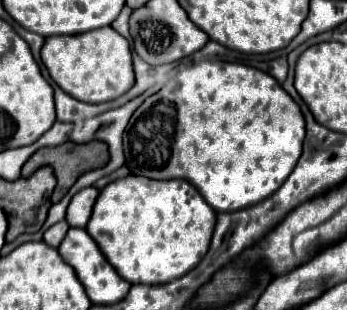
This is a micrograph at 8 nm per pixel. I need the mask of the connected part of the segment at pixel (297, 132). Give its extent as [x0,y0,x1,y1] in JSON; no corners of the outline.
[124,62,302,212]

